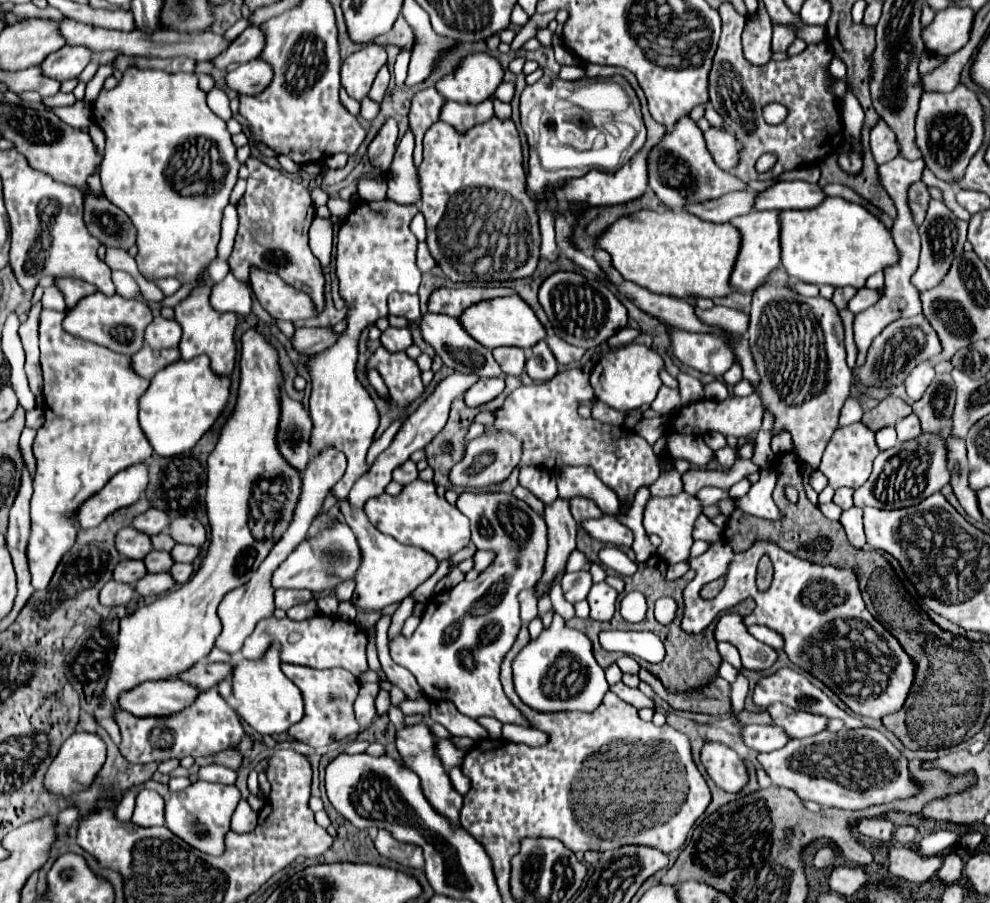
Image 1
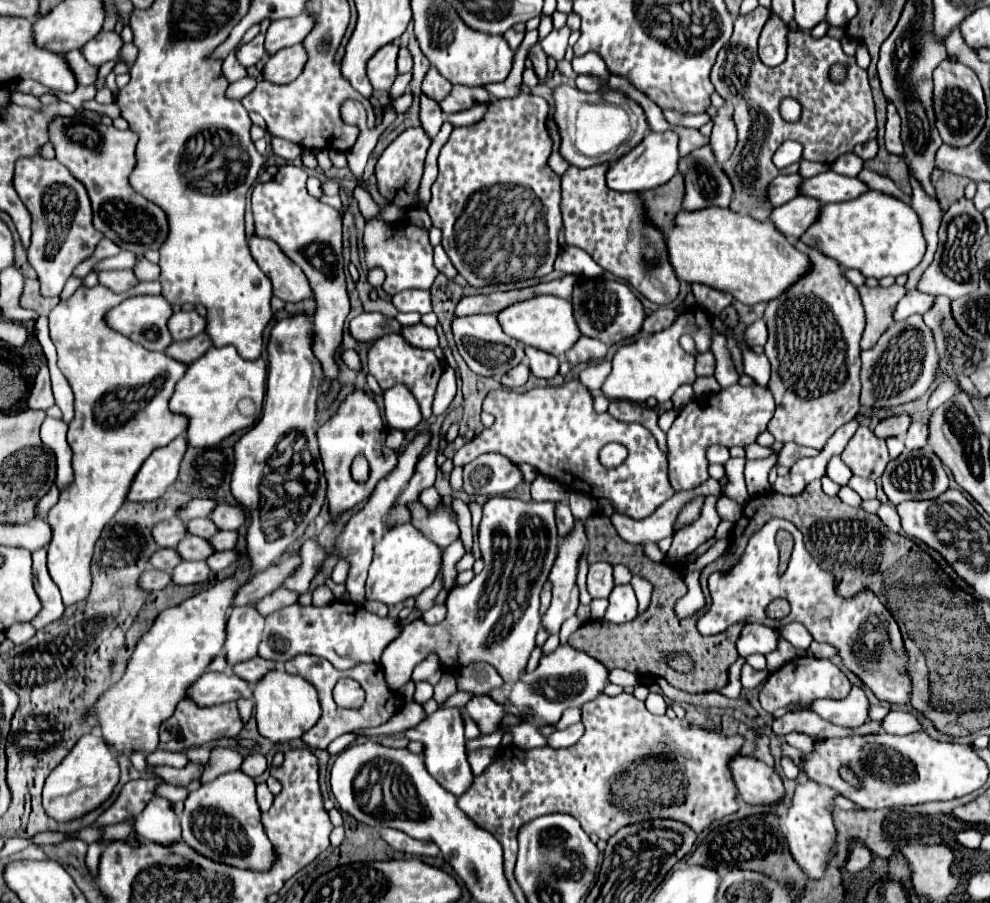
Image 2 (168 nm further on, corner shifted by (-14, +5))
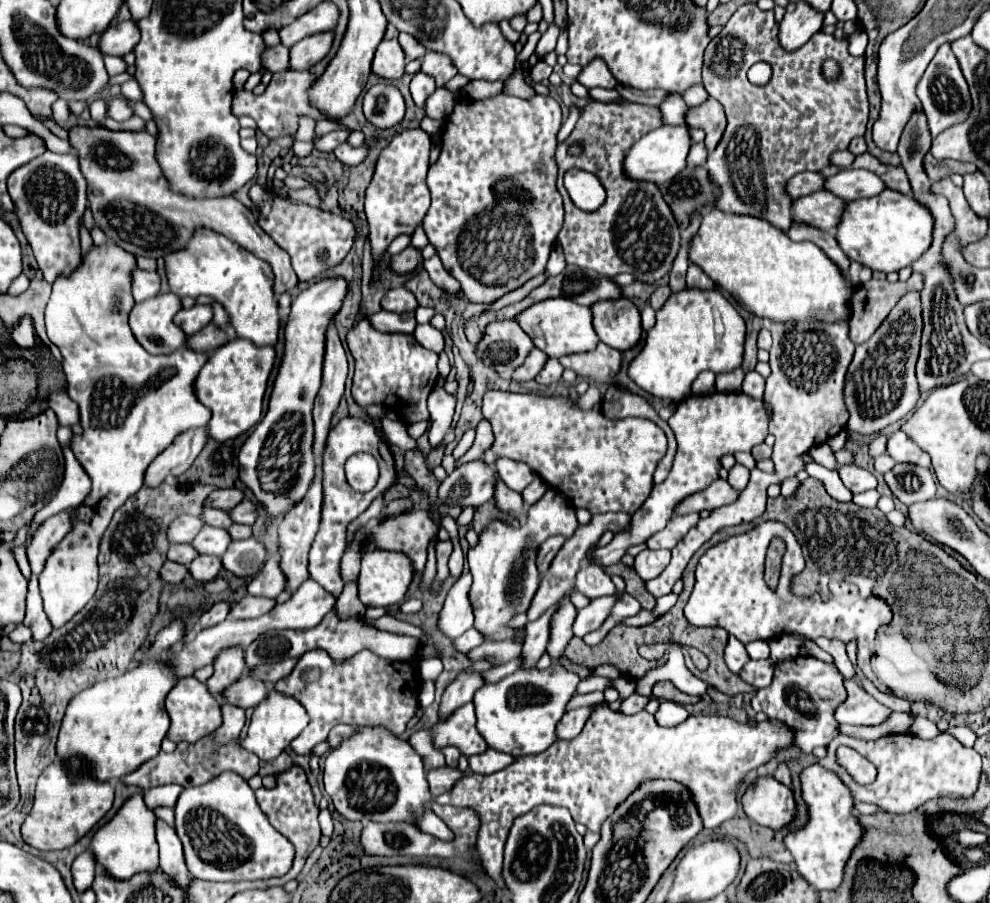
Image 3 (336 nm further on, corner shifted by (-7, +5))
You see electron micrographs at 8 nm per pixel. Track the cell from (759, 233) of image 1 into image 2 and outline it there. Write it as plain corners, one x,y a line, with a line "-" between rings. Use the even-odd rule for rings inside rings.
797,196
791,202
773,208
769,214
769,222
773,222
775,228
789,240
797,240
811,226
811,222
815,222
819,206
821,202
815,202
815,198

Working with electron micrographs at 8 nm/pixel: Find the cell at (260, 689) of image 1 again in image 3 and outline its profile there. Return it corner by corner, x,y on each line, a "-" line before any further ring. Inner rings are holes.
270,692
270,696
256,706
252,714
252,722
248,728
246,738
242,740
242,746
248,752
254,752
260,760
274,760
278,754
282,754
290,742
308,726
308,714
306,710
294,700
294,698
284,698
278,692

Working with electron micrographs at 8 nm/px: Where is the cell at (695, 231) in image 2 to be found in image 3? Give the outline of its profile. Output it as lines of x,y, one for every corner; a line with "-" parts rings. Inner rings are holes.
710,210
702,216
698,234
690,242
690,260
698,264
720,288
728,290
748,312
768,318
772,322
838,322
848,318
848,302
852,300
854,286
846,274
812,242
792,242
780,228
768,220
728,214
722,210

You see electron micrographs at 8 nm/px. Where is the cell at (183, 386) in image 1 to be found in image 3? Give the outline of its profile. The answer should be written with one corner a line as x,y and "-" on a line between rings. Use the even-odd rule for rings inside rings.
236,338
226,342
220,350
210,354
210,360
204,364
204,368
200,370
198,378
196,378
196,396
200,398
200,402
204,406
208,406
212,410
212,420
208,424
210,436
214,440
230,440
236,438
244,432
248,432
252,426
256,426
262,420
262,410
264,410
264,394
268,388
268,378
270,372
274,368
274,360
276,360
276,350
274,346
256,346
244,338

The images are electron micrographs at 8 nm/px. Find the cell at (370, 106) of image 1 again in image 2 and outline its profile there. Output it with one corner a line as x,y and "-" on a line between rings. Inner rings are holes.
411,72
397,76
397,80
393,82
393,86
391,86
391,90
389,90
389,96
391,96
391,100
399,98
399,96
405,92
405,88
409,86
409,82
411,82

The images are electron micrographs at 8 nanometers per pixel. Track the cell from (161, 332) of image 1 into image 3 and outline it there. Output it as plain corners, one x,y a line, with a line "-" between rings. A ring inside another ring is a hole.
196,304
194,308
190,310
182,310
178,316
176,316
176,324
186,330
188,336
196,334
198,330
202,330
204,326
208,326
212,322
212,306
202,306
202,304

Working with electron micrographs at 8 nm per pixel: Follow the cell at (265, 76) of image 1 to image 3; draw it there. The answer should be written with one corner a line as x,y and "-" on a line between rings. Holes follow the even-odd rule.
320,32
312,34
300,42
296,42
292,50
292,68
294,70
308,70
316,62
320,62
332,48
334,32

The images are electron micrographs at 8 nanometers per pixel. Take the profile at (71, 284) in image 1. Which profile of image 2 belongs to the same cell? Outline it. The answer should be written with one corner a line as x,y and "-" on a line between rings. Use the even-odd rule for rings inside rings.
109,270
109,272
99,274
99,284
119,294
119,292
127,292
129,288
133,288
137,284
137,278
133,270

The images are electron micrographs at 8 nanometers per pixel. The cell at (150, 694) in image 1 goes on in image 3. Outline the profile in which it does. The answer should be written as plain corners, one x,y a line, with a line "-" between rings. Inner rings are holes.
250,676
250,678
242,678
240,682
232,684
228,690
226,690
226,702
234,704
234,706
240,706
240,708
254,708
258,706
264,698
268,698
268,688
266,684
256,676

